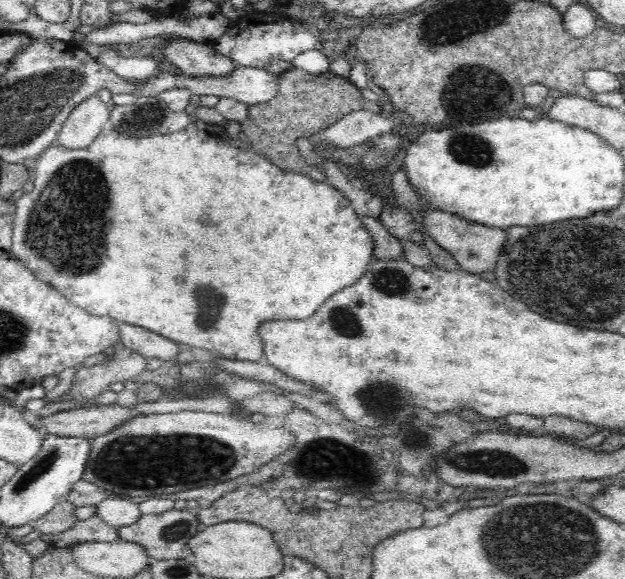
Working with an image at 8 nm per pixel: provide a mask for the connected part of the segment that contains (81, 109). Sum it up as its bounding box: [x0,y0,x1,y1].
[56,94,110,149]

